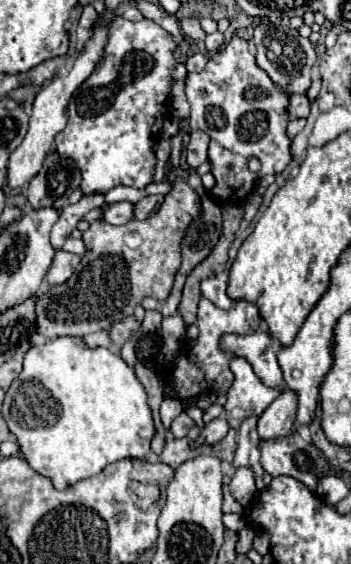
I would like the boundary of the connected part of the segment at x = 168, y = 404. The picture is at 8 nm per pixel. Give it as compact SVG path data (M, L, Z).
M166 397L160 405L160 419L162 419L162 425L166 429L170 429L170 421L180 415L184 409L182 409L182 401L178 397Z

